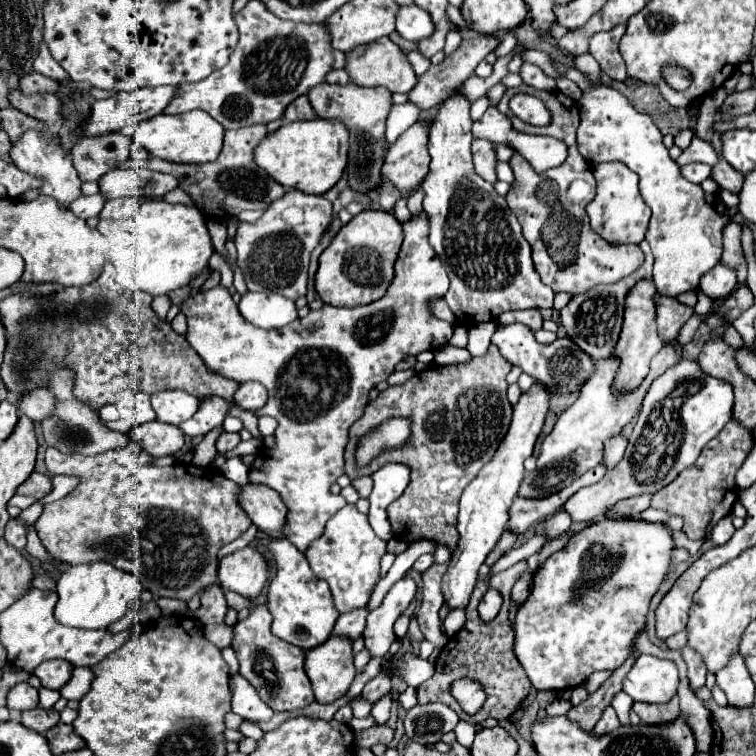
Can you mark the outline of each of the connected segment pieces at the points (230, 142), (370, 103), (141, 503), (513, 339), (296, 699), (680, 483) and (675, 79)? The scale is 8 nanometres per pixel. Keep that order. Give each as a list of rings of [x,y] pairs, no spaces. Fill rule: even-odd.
[[[249,125],[235,131],[225,131],[221,155],[215,161],[203,165],[183,165],[159,157],[149,157],[145,163],[129,159],[121,167],[147,167],[153,171],[175,175],[179,179],[179,187],[191,195],[199,211],[203,211],[209,217],[221,217],[223,211],[235,217],[245,209],[267,209],[275,199],[279,199],[285,193],[285,189],[275,179],[271,179],[263,169],[259,169],[253,161],[253,149],[265,137],[265,133],[265,125]]]
[[[323,83],[319,87],[311,89],[309,97],[315,113],[321,119],[339,119],[349,129],[349,161],[347,161],[347,183],[357,193],[363,193],[371,197],[371,193],[377,191],[381,185],[381,167],[385,163],[387,155],[387,139],[385,139],[385,119],[393,107],[391,91],[385,87],[357,87],[353,83],[341,87],[341,85],[329,85]]]
[[[127,443],[127,447],[123,447],[121,451],[107,451],[107,455],[97,455],[97,457],[85,457],[85,455],[63,455],[55,449],[47,449],[45,453],[45,465],[47,469],[57,475],[57,473],[65,473],[65,475],[77,475],[81,477],[81,485],[69,493],[67,497],[63,497],[61,501],[55,503],[47,503],[43,509],[43,515],[35,521],[35,529],[37,535],[41,539],[41,543],[45,545],[45,549],[53,555],[55,561],[63,561],[63,563],[89,563],[89,561],[107,561],[113,563],[119,569],[125,569],[129,573],[133,573],[139,583],[143,585],[143,589],[155,593],[155,597],[169,597],[169,599],[179,599],[179,601],[191,601],[195,595],[201,595],[205,589],[209,589],[211,585],[217,583],[217,553],[223,545],[235,541],[237,537],[241,537],[249,525],[251,519],[247,517],[247,513],[241,511],[241,507],[235,503],[235,495],[239,491],[239,485],[227,479],[220,472],[215,472],[215,467],[195,467],[191,463],[179,463],[179,465],[169,465],[169,467],[147,467],[151,465],[151,455],[147,455],[137,443]]]
[[[521,323],[515,325],[501,325],[495,335],[491,337],[491,341],[499,347],[501,355],[515,367],[521,367],[523,373],[531,375],[535,383],[541,383],[549,393],[563,393],[569,395],[575,389],[579,389],[579,385],[583,385],[593,373],[595,373],[595,363],[593,359],[579,349],[569,337],[557,339],[549,345],[541,345],[535,341],[533,331],[529,327],[523,327]]]
[[[265,605],[251,609],[249,617],[235,625],[235,639],[231,645],[239,659],[239,673],[257,689],[259,697],[273,711],[291,711],[307,707],[315,701],[311,683],[303,671],[305,653],[301,647],[287,643],[271,633],[271,613]]]
[[[729,421],[727,427],[723,427],[723,431],[719,431],[719,435],[715,435],[707,447],[703,447],[699,459],[687,467],[687,471],[653,495],[651,507],[671,515],[681,515],[685,519],[683,531],[689,535],[689,539],[709,539],[711,527],[731,513],[731,507],[737,499],[735,473],[743,465],[751,447],[753,435],[747,429],[741,429],[735,421]]]
[[[675,67],[675,69],[665,69],[663,75],[665,75],[665,81],[667,81],[669,85],[673,85],[675,89],[685,89],[685,85],[689,83],[687,73],[679,71],[679,67]]]

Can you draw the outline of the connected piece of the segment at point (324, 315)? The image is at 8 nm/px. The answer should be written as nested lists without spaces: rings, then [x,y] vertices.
[[[421,213],[419,217],[413,217],[407,225],[403,225],[403,231],[405,241],[395,261],[395,277],[387,293],[369,305],[323,305],[317,311],[309,311],[307,317],[295,319],[295,323],[289,323],[287,327],[275,331],[265,331],[247,323],[247,319],[243,319],[243,315],[239,313],[237,303],[223,285],[217,285],[209,291],[199,291],[181,305],[189,327],[185,339],[211,371],[239,383],[251,379],[259,381],[269,391],[269,399],[265,407],[257,411],[257,415],[275,417],[279,421],[279,427],[275,431],[275,445],[263,447],[257,453],[257,459],[249,469],[249,481],[263,483],[281,495],[287,507],[287,521],[283,533],[301,553],[305,553],[309,545],[325,533],[325,523],[347,503],[341,495],[331,495],[329,487],[337,481],[339,475],[343,475],[343,453],[349,441],[349,427],[357,419],[361,419],[369,403],[369,391],[377,383],[385,381],[405,355],[435,351],[445,345],[453,335],[451,323],[435,319],[427,311],[427,301],[433,297],[443,297],[449,289],[449,277],[445,273],[445,267],[441,265],[441,259],[435,255],[427,239],[427,215]]]

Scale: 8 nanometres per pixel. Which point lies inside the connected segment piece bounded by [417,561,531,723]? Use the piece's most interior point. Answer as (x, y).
(483, 651)

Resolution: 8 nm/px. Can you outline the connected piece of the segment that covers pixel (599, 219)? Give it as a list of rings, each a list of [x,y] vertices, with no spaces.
[[[599,163],[593,165],[593,175],[597,179],[597,195],[587,205],[587,215],[591,229],[605,241],[615,243],[641,243],[645,239],[645,229],[651,219],[651,209],[645,205],[639,193],[637,175],[623,163]]]

